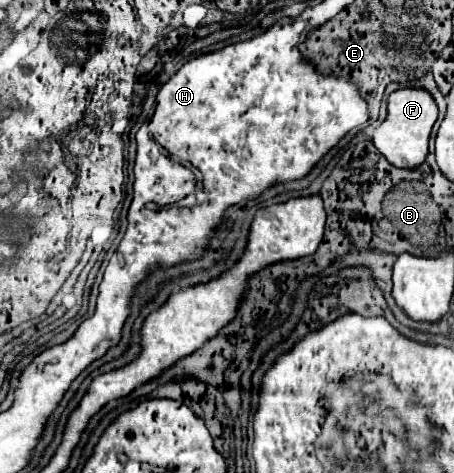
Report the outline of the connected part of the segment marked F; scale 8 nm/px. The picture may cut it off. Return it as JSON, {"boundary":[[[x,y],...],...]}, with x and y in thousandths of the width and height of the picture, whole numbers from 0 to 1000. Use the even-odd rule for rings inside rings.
{"boundary":[[[932,184],[874,188],[852,209],[852,247],[822,273],[822,302],[870,353],[919,353],[941,332],[949,268],[963,256],[963,218]]]}

